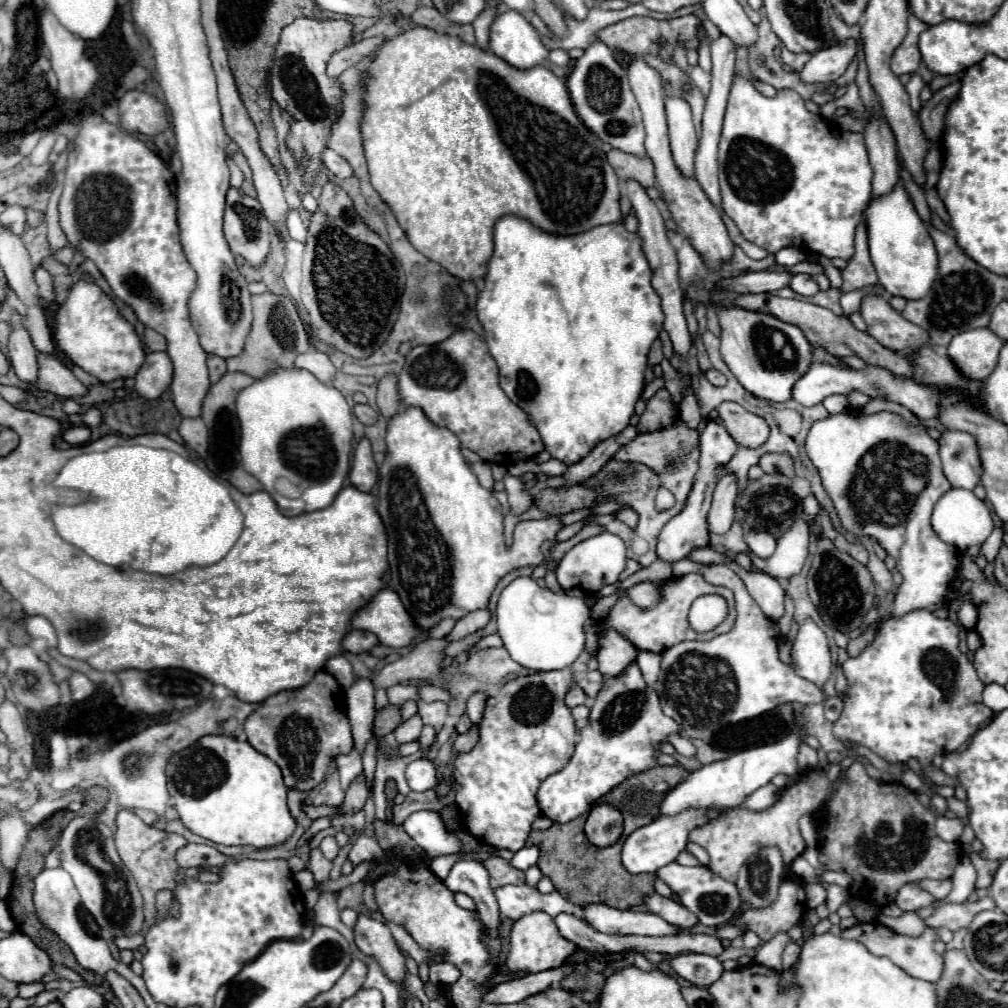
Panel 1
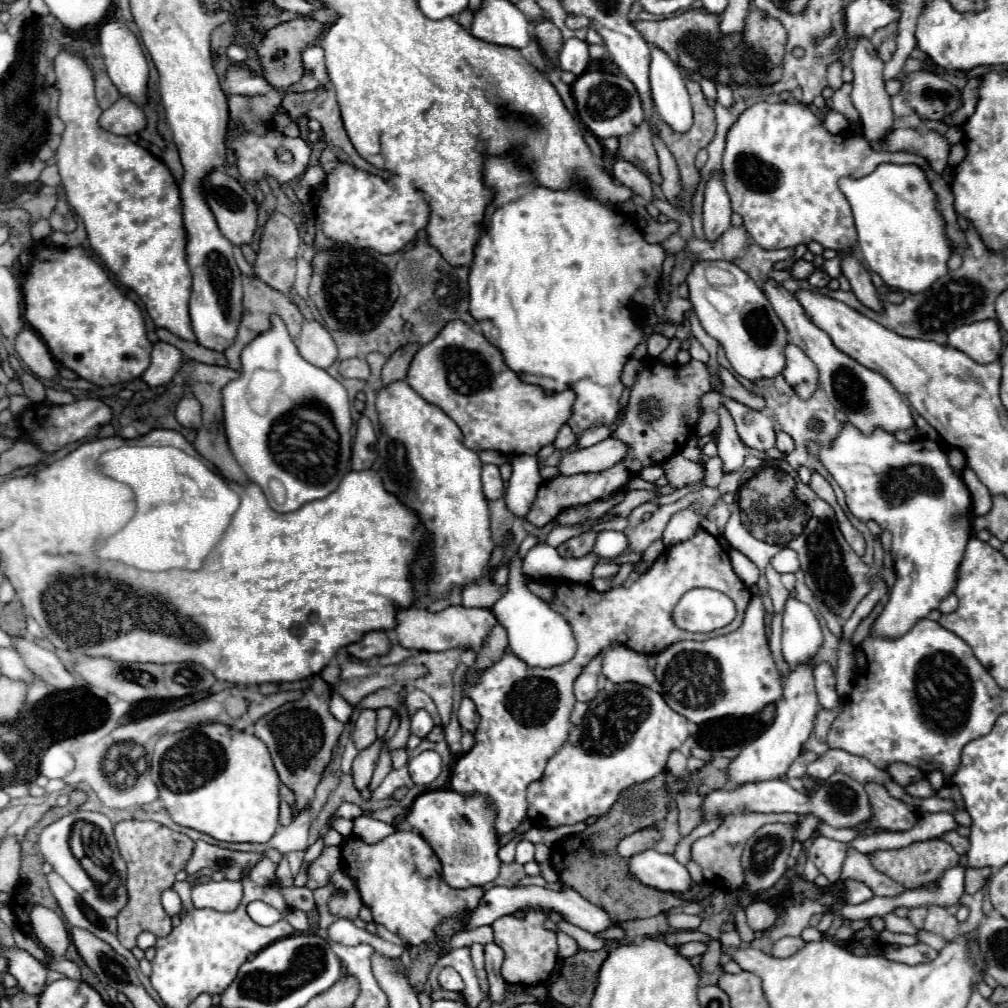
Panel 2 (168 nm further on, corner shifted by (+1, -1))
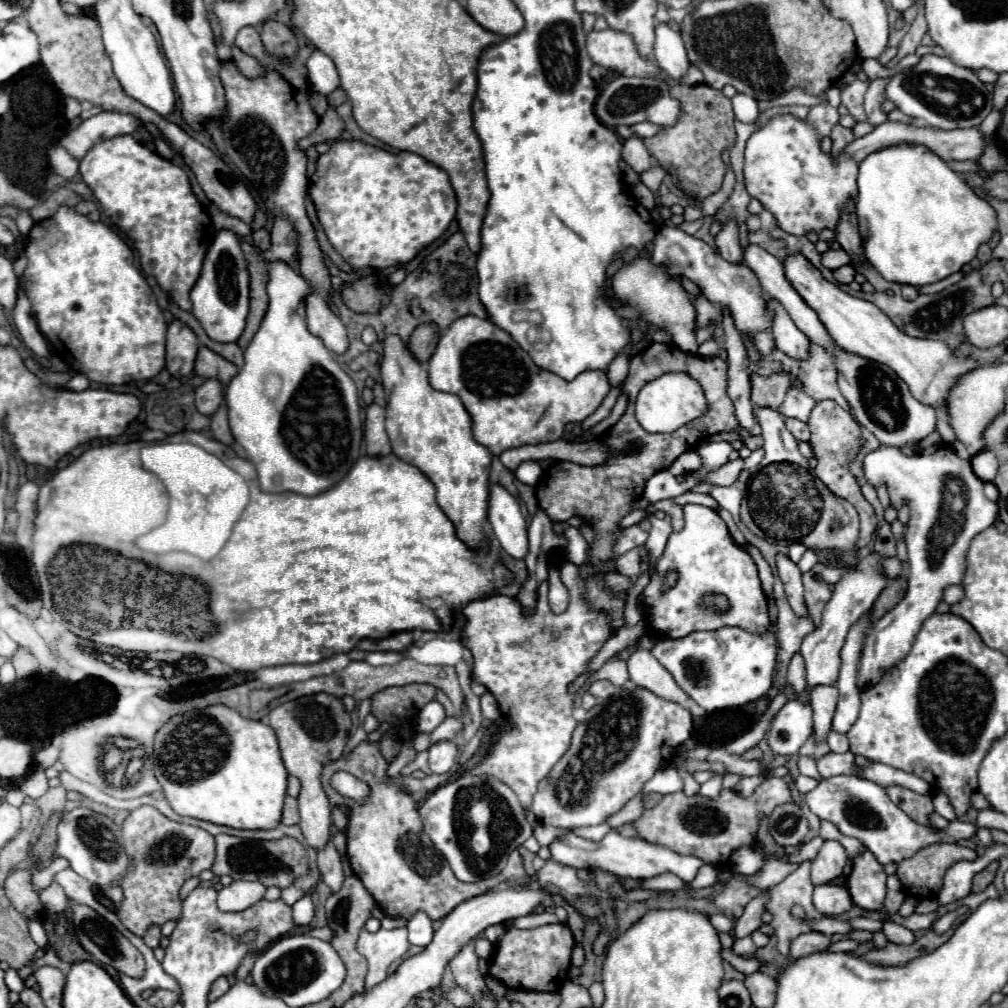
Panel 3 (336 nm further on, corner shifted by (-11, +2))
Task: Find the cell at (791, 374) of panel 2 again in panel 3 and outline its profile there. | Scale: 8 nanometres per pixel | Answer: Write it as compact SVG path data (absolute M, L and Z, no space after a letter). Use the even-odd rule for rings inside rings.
M770 298L768 300L768 310L774 314L772 336L774 336L776 346L792 358L798 358L798 360L808 358L808 346L810 346L808 336L796 328L796 324L792 322L792 318L784 310L784 306L780 306L780 302Z

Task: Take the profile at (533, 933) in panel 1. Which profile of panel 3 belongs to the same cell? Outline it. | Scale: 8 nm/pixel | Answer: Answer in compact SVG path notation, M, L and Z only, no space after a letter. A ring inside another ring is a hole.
M546 924L532 930L520 930L512 926L496 944L492 964L488 964L488 974L512 990L558 992L560 980L570 968L572 948L574 936L566 924Z

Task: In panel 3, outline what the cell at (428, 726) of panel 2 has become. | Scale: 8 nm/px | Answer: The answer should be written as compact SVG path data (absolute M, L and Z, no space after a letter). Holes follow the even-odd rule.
M436 700L428 702L420 712L418 712L418 718L416 718L416 728L418 732L432 732L438 724L442 724L442 720L446 718L444 714L444 706Z

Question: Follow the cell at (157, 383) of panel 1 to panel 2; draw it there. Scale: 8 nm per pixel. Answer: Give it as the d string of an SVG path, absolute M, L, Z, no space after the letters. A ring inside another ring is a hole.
M158 341L152 349L152 363L150 367L142 373L142 381L148 385L148 387L160 387L160 385L166 385L172 381L172 377L176 375L176 371L180 369L182 365L182 355L176 347L168 345L168 343L162 343Z

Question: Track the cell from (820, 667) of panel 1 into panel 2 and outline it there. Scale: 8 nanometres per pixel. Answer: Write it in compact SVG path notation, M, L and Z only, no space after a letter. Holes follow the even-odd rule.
M788 599L784 605L784 633L782 633L782 655L790 665L814 662L824 637L820 623L812 609L798 601Z

